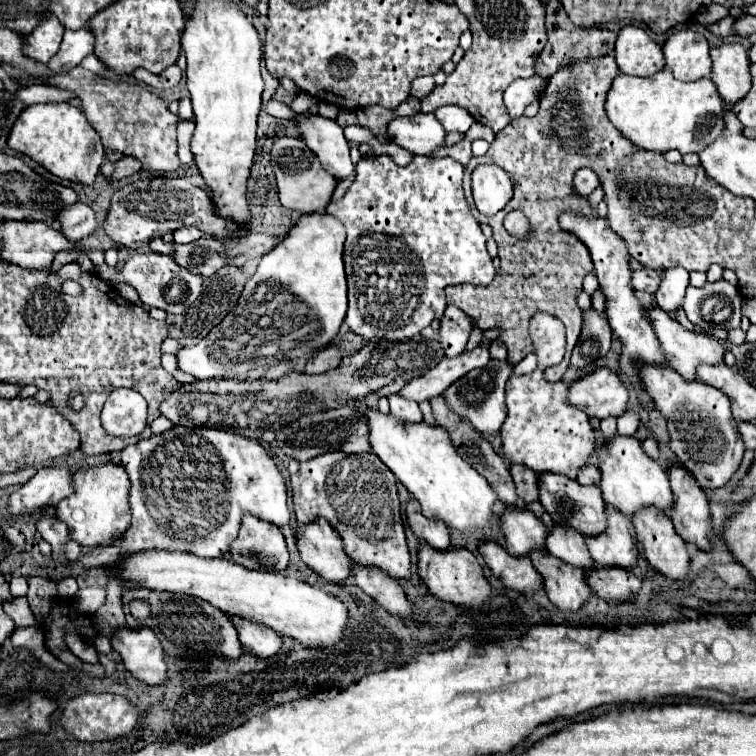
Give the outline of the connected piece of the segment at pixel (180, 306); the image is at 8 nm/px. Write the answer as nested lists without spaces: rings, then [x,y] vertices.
[[[152,250],[148,252],[138,252],[134,254],[122,270],[116,268],[108,268],[106,264],[100,266],[98,276],[110,284],[116,282],[128,282],[130,286],[136,288],[136,292],[140,294],[142,304],[152,306],[152,308],[160,308],[164,312],[170,314],[182,314],[188,306],[192,306],[192,302],[200,296],[202,292],[202,276],[194,274],[186,268],[182,268],[180,264],[176,264],[176,260],[172,256],[164,256],[164,254],[156,254]]]

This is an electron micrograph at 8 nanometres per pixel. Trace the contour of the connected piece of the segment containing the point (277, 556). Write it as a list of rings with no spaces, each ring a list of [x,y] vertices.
[[[250,514],[242,518],[240,534],[230,546],[230,558],[250,570],[282,572],[288,566],[286,542],[278,526],[270,526]]]

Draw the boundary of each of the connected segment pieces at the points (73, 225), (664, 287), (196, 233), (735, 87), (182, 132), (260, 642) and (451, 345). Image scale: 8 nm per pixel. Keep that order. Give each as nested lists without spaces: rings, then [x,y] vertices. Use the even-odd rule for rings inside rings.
[[[88,204],[70,206],[70,210],[62,212],[62,226],[60,230],[74,242],[80,242],[92,236],[98,228],[98,220],[94,210]]]
[[[684,268],[666,270],[660,282],[660,288],[656,292],[658,308],[662,308],[668,314],[676,314],[682,306],[686,288],[688,288],[688,270]]]
[[[184,226],[180,230],[174,232],[174,242],[178,244],[190,244],[194,240],[198,240],[202,236],[202,232],[196,228],[196,226]]]
[[[742,44],[712,48],[712,80],[726,104],[734,104],[750,90],[750,60]]]
[[[178,122],[178,154],[182,164],[190,164],[194,154],[190,152],[190,140],[194,134],[194,122]]]
[[[234,618],[234,626],[238,626],[238,636],[244,650],[252,652],[256,658],[272,658],[278,654],[282,646],[282,638],[274,634],[268,626],[258,622],[246,622],[242,618]]]
[[[448,306],[440,320],[440,346],[444,350],[444,356],[454,358],[462,354],[466,350],[470,330],[472,330],[470,318],[462,310]]]

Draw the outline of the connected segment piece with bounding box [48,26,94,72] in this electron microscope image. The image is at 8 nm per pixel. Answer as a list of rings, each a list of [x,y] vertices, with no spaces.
[[[88,26],[80,30],[66,30],[58,54],[48,62],[52,72],[64,72],[66,68],[78,66],[94,50],[94,34]]]

